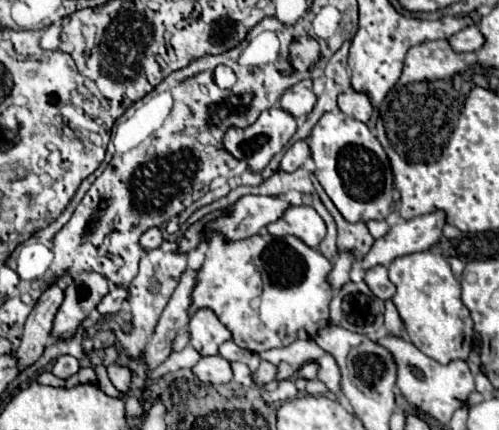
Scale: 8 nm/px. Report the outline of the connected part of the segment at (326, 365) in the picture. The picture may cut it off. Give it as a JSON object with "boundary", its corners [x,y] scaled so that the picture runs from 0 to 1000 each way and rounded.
{"boundary":[[[651,821],[647,830],[639,833],[639,849],[643,849],[643,863],[639,863],[635,881],[643,881],[659,900],[663,914],[683,919],[683,863],[679,863],[671,830],[663,821]]]}

